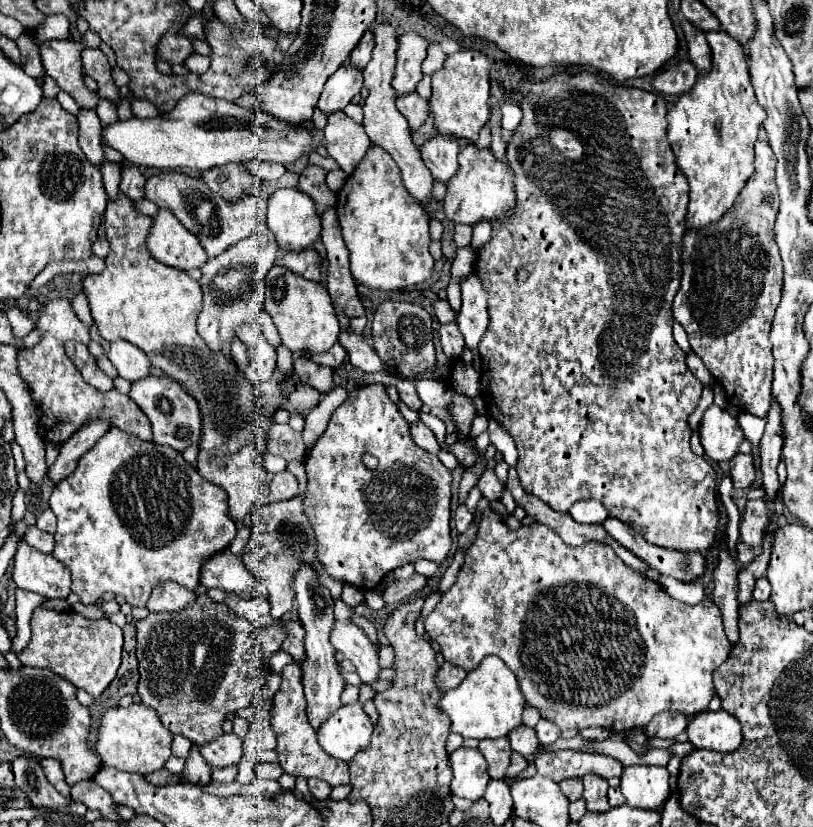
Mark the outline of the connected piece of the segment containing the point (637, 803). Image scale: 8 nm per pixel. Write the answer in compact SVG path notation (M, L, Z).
M627 766L621 776L627 804L641 810L663 810L669 800L669 772L663 766Z

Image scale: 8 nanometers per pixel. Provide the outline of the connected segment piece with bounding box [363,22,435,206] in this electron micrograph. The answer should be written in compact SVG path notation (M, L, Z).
M381 22L375 24L371 28L373 38L375 38L375 48L371 54L371 62L367 64L367 68L363 70L363 78L365 78L365 88L369 90L369 96L363 104L363 112L365 112L365 120L363 120L363 128L367 132L367 136L371 138L373 144L381 146L385 152L391 154L391 158L397 162L401 176L403 176L403 184L407 188L407 192L421 202L423 206L427 206L427 202L433 202L433 176L431 172L425 168L417 146L413 144L411 138L411 130L409 124L405 120L405 116L401 116L401 112L395 108L395 88L393 88L393 70L397 64L397 48L399 48L399 32L393 24L389 22Z

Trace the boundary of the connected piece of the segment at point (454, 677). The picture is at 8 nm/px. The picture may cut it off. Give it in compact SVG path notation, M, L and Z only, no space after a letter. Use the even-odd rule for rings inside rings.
M445 662L445 664L439 668L439 672L437 672L439 688L445 690L445 692L447 692L447 690L453 690L453 688L457 688L457 684L461 684L461 680L463 680L465 676L467 676L467 672L465 672L463 668Z

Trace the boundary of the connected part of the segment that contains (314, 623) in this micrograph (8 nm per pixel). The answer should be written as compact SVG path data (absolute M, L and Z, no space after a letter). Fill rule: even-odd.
M303 566L297 570L295 582L295 600L299 604L299 620L305 628L305 658L299 662L301 672L303 672L303 688L305 688L305 700L307 700L307 718L315 730L341 706L341 694L345 690L345 680L339 672L339 662L335 658L337 650L333 648L329 636L335 626L335 616L333 616L333 598L327 588L323 588L317 580L317 574Z

